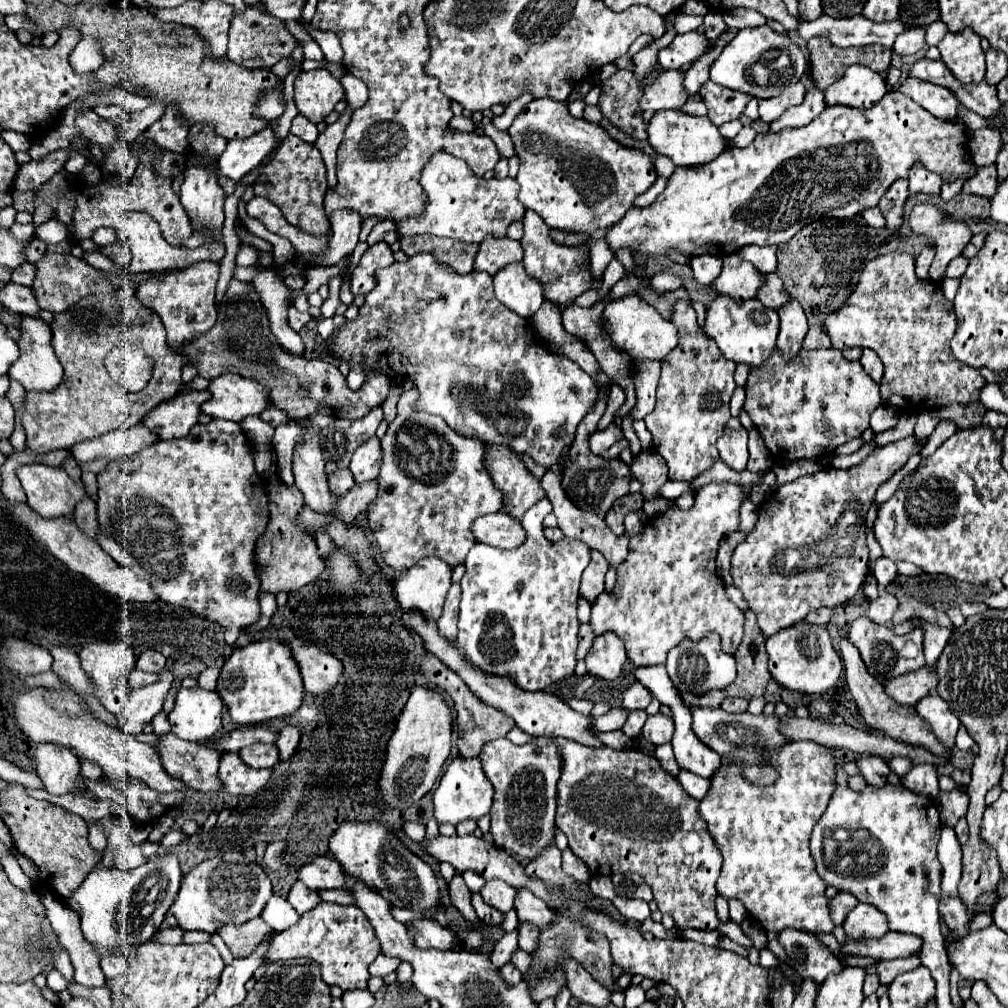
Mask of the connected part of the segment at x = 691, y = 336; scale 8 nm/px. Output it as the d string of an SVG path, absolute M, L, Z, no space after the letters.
M678 302L674 310L672 322L678 328L678 346L662 360L662 376L656 392L656 408L644 418L648 432L656 444L656 452L664 456L670 468L670 480L692 480L718 460L716 440L724 434L724 426L730 420L730 398L736 388L734 384L734 370L736 364L724 358L724 354L702 334L702 328L696 324L696 314L690 302Z

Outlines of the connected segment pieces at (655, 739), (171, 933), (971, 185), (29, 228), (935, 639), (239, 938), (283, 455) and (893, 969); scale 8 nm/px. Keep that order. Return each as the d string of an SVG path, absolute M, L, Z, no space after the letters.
M664 714L648 716L644 730L642 730L642 736L654 746L670 742L672 734L674 734L674 722L672 722L670 716L664 716Z
M162 928L156 932L156 936L152 940L162 942L162 944L180 944L182 934L184 934L184 930L180 930L180 928Z
M982 166L974 178L964 182L962 192L992 200L996 194L996 170L994 170L994 166Z
M34 222L32 224L12 224L10 226L10 234L16 238L16 240L30 240L34 236Z
M918 620L914 628L922 628L924 630L924 656L928 664L936 664L944 646L950 640L950 630L948 628L940 628L936 624L928 624L926 620Z
M254 918L254 922L246 922L242 926L222 926L218 934L226 942L234 958L246 958L266 936L274 932L276 930L270 928L262 918Z
M292 420L286 426L278 426L276 434L274 434L274 450L278 454L278 478L284 484L294 484L292 478L292 448L294 448L294 438L298 434L298 424Z
M902 958L902 960L890 960L890 962L874 962L866 968L866 974L876 974L880 984L888 986L898 974L918 968L920 966L920 958Z

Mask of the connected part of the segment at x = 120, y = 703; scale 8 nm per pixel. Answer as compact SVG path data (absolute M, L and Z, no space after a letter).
M118 640L118 642L92 642L80 650L80 662L86 674L94 680L96 684L96 696L100 698L100 704L112 712L120 714L128 702L130 696L130 686L128 686L128 674L134 668L136 656L134 650L128 642Z

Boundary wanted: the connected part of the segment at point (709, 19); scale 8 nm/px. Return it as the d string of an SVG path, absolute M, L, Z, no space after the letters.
M710 10L704 18L704 34L708 40L716 40L722 32L726 32L726 22L720 12Z

